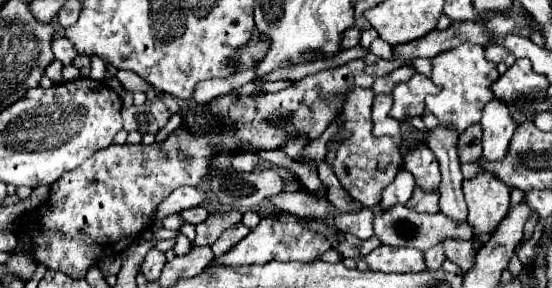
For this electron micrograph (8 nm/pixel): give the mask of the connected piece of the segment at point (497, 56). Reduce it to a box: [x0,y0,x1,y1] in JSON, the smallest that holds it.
[486,46,514,66]

